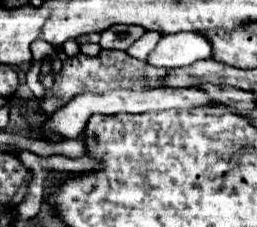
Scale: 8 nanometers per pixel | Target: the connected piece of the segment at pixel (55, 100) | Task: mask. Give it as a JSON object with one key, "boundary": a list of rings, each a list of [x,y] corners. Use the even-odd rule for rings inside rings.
{"boundary":[[[100,50],[98,56],[78,54],[74,58],[66,58],[62,62],[60,76],[56,76],[52,90],[46,90],[46,96],[42,100],[42,110],[50,116],[54,110],[58,110],[70,98],[74,98],[76,94],[82,94],[82,92],[106,92],[106,90],[114,90],[114,88],[130,88],[130,90],[156,88],[156,86],[162,86],[164,74],[166,74],[164,68],[152,68],[150,64],[132,58],[122,50]]]}

